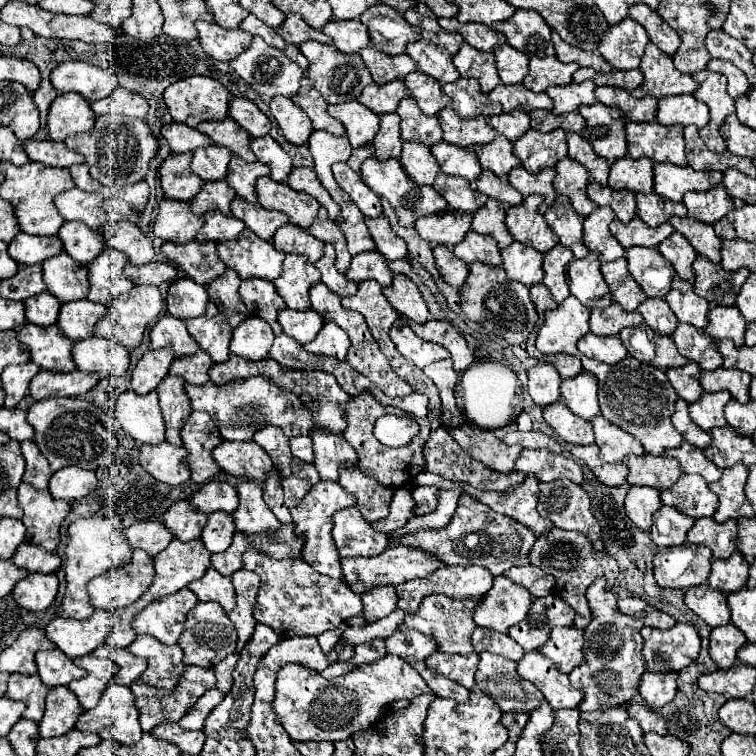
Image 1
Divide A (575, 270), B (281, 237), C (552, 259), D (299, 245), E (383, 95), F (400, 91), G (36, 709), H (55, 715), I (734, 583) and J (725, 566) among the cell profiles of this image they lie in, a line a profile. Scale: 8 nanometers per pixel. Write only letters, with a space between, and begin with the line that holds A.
A
B D
C
E F
G
H
I J

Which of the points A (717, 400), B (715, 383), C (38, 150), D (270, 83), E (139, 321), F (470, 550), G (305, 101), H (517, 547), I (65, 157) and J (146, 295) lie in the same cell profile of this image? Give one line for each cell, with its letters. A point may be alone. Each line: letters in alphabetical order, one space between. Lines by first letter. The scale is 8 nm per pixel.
A
B
C I
D
E J
F H
G

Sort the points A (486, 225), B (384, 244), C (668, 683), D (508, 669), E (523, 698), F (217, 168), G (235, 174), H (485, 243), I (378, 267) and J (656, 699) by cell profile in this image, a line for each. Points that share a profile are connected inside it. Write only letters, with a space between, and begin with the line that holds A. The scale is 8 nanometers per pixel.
A
B
C J
D E
F
G
H
I

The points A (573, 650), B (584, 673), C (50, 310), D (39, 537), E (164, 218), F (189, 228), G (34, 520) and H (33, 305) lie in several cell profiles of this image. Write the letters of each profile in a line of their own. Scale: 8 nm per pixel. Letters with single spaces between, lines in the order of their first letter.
A
B
C H
D G
E F

